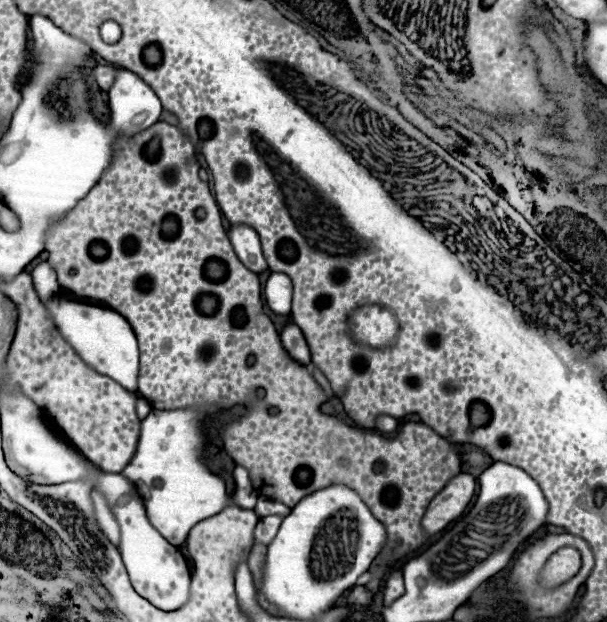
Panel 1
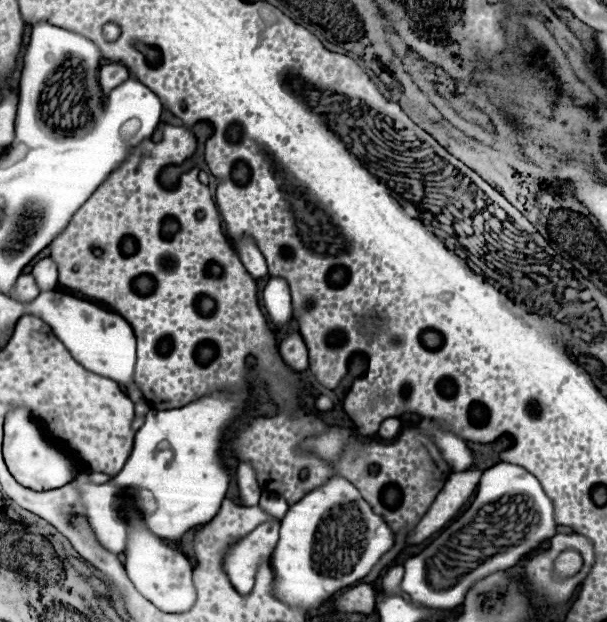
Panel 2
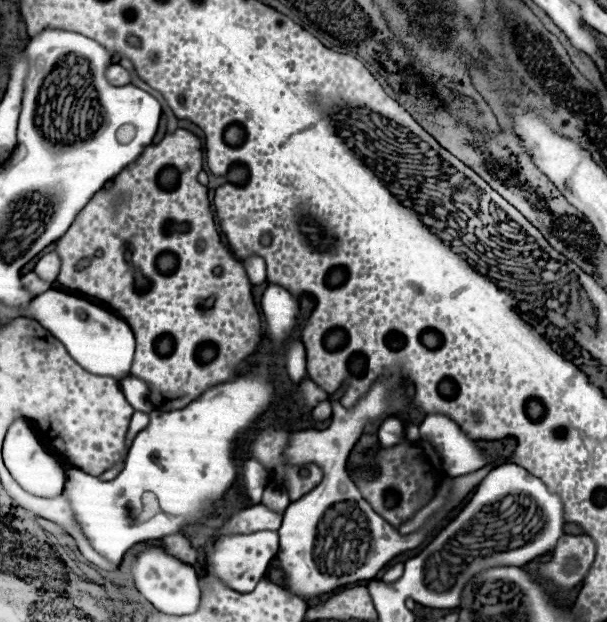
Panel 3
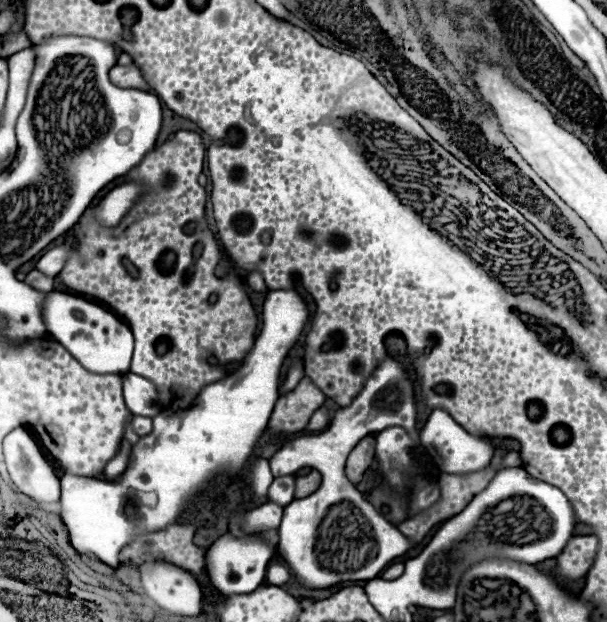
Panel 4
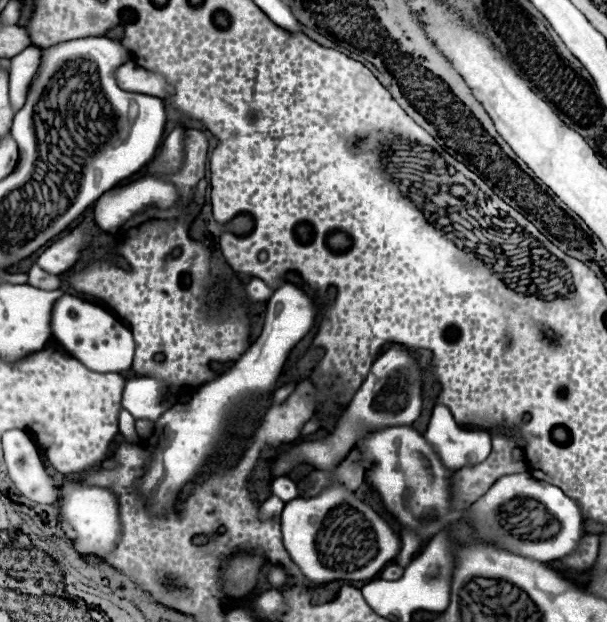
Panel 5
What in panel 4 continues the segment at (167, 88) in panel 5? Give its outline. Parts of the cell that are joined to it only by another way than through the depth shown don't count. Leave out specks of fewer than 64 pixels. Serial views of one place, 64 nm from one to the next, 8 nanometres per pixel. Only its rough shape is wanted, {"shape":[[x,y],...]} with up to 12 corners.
{"shape":[[134,64],[114,66],[110,80],[122,88],[154,92]]}

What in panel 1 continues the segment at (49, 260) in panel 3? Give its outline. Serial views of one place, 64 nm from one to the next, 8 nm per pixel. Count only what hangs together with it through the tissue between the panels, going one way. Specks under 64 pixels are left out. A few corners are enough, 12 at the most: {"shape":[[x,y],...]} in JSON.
{"shape":[[48,262],[38,264],[32,278],[40,298],[56,294],[60,286]]}

